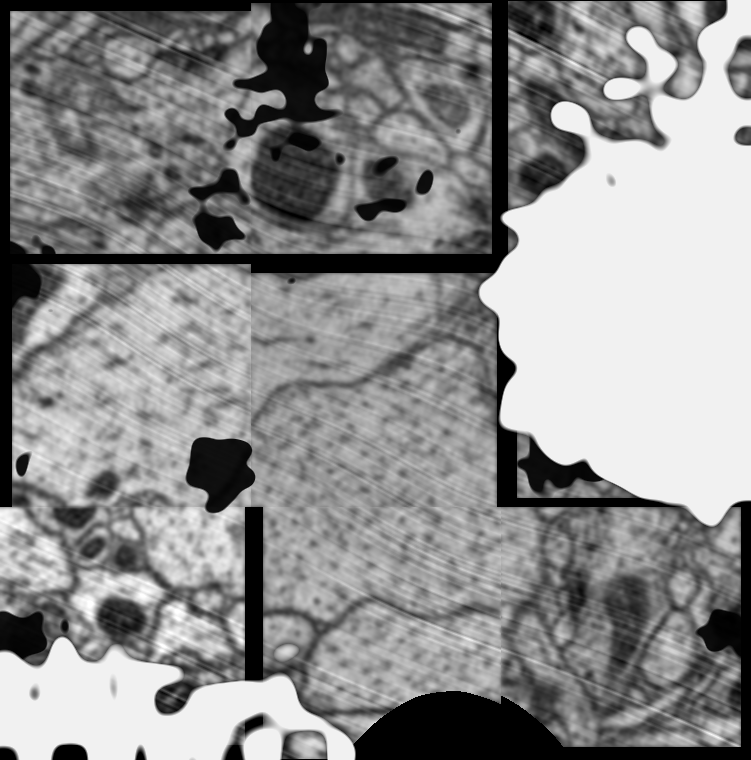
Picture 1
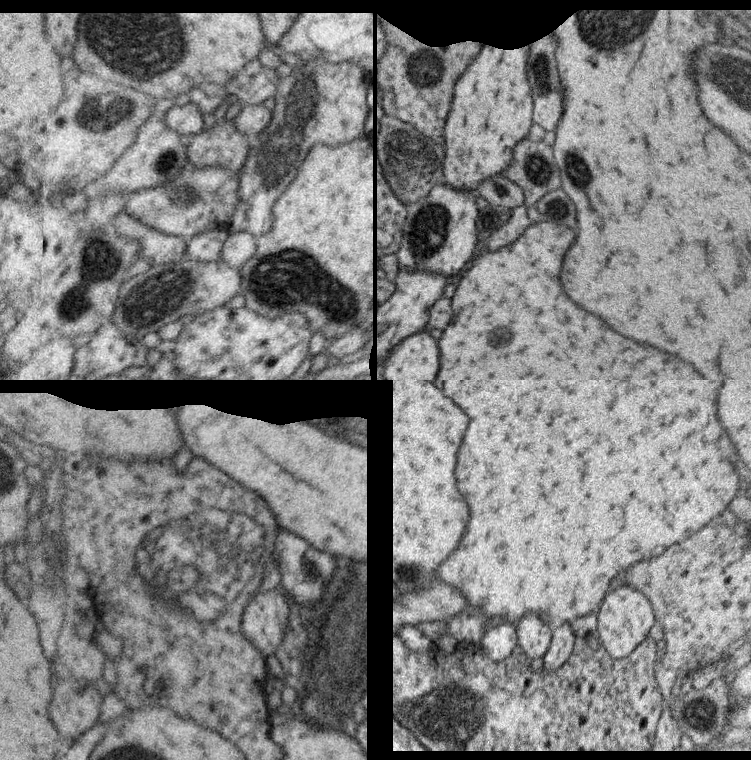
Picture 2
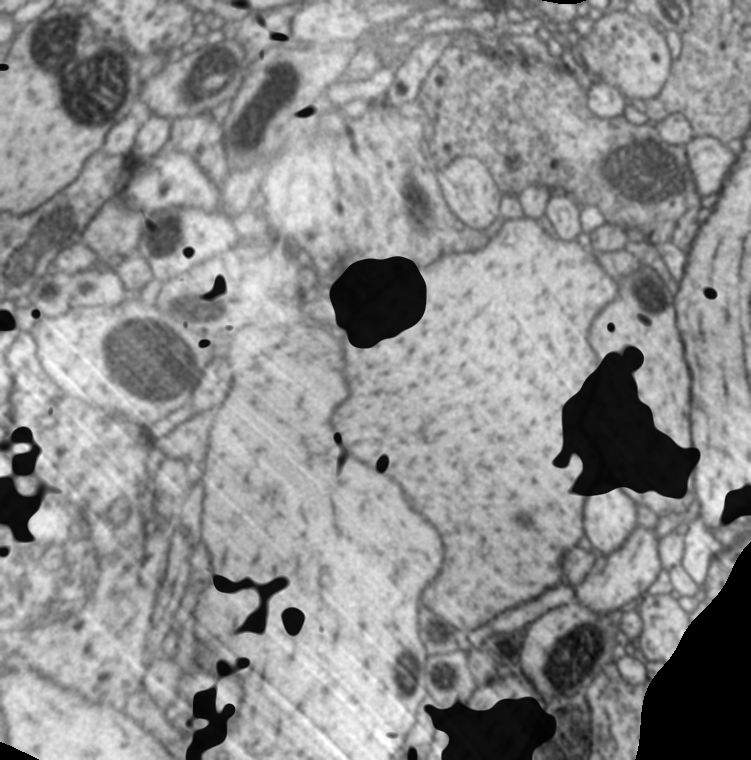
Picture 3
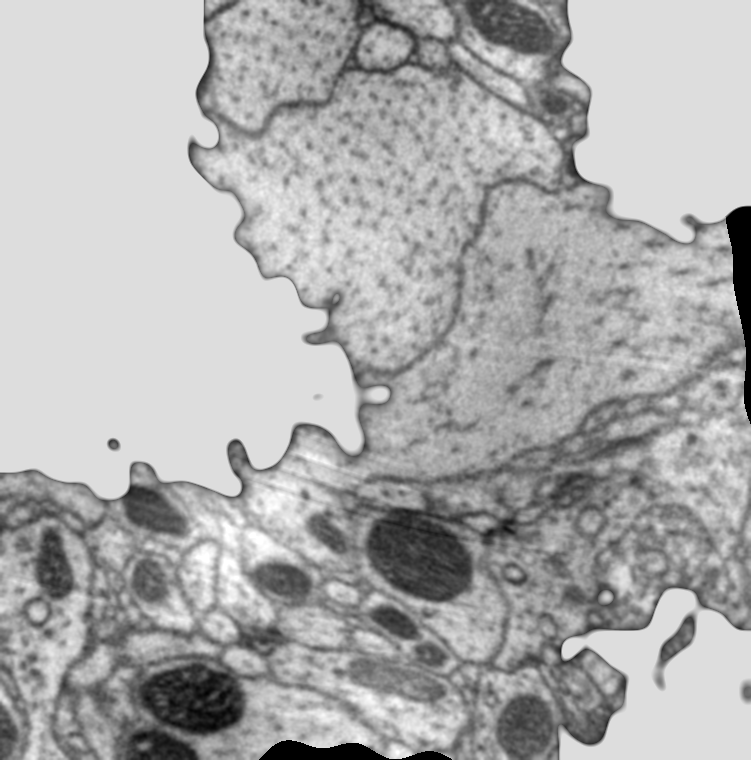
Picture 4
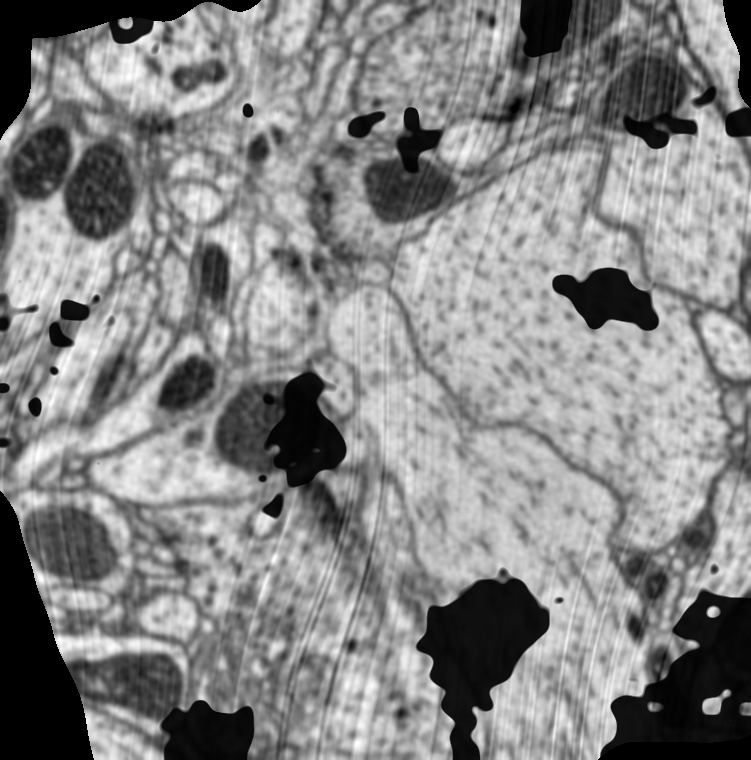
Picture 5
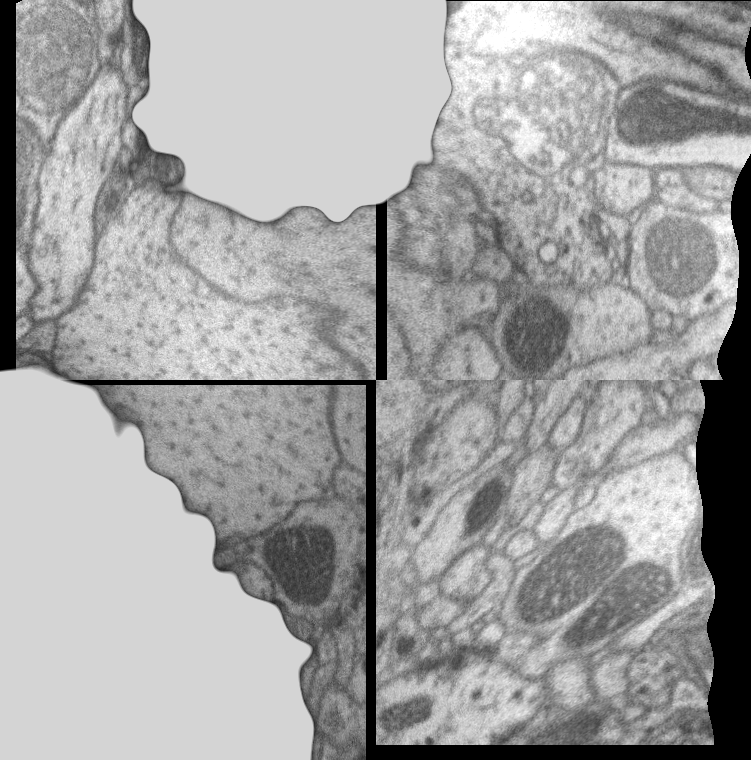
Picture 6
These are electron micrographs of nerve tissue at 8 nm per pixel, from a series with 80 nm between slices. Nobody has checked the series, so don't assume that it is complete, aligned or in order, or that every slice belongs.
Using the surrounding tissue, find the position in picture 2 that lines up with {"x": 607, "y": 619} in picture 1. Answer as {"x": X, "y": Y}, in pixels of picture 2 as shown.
{"x": 423, "y": 690}

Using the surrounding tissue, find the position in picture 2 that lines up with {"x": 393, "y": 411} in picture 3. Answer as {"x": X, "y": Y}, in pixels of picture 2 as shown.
{"x": 673, "y": 390}

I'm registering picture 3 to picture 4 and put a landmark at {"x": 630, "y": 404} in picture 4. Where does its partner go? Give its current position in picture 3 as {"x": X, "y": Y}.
{"x": 195, "y": 585}

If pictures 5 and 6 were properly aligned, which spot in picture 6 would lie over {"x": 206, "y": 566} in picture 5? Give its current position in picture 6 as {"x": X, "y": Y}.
{"x": 583, "y": 219}

